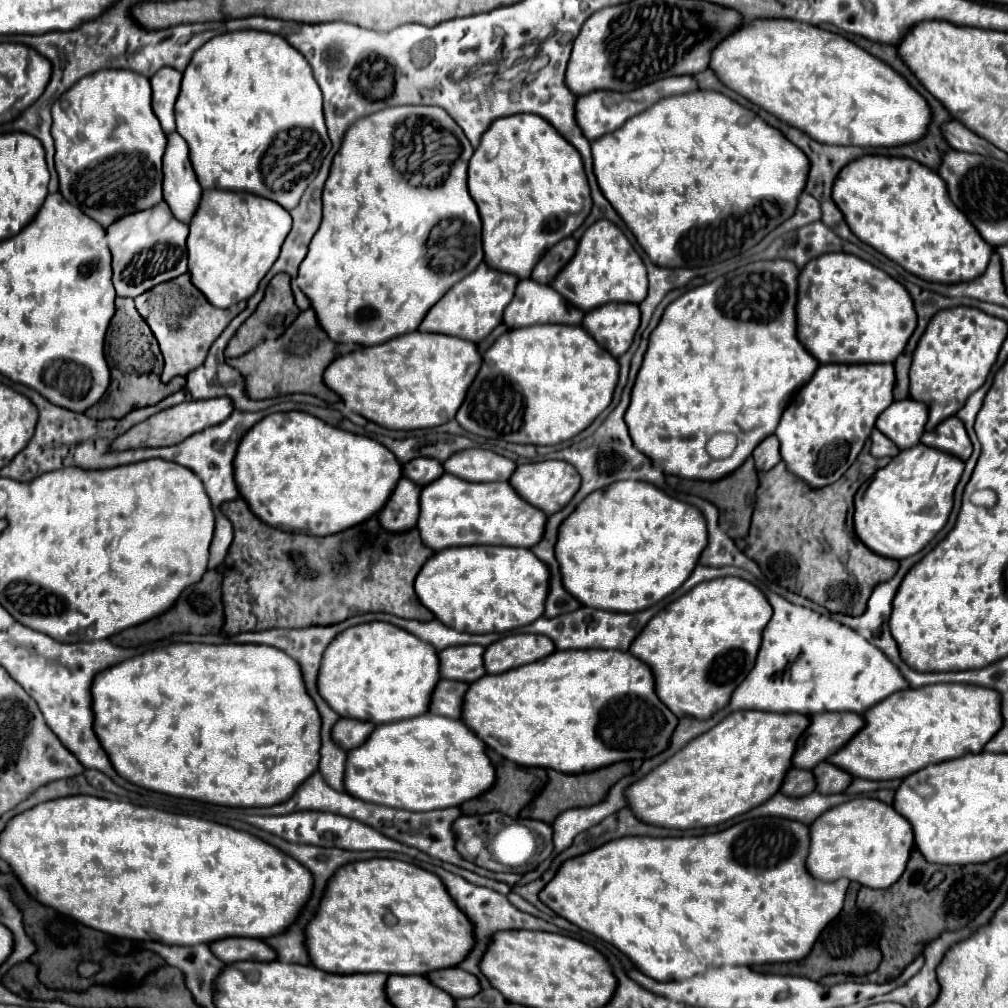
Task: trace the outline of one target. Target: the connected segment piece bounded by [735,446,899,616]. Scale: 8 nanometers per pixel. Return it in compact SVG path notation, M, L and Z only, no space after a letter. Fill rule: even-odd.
M869 446L837 482L825 488L811 488L793 476L781 462L777 468L759 474L759 490L749 536L735 544L759 564L761 572L781 588L801 594L833 614L861 616L873 588L887 582L899 570L899 560L871 552L853 530L853 496L889 458L873 458Z

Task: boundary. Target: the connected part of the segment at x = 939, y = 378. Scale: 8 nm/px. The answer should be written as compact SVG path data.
M949 308L931 318L927 330L917 342L909 372L911 398L927 404L929 408L927 430L933 430L941 420L957 414L965 406L965 400L983 386L1005 336L1007 324L977 308Z

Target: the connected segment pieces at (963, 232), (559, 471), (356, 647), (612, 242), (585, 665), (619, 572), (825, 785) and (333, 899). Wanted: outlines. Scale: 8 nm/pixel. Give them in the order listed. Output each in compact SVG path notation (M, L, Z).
M863 156L847 164L837 176L833 200L861 242L927 282L959 284L975 280L983 276L995 250L949 200L939 174L909 158Z
M543 460L543 462L529 462L529 464L521 464L515 468L513 476L509 478L509 484L515 488L515 492L529 504L533 504L535 508L539 508L541 512L545 512L547 516L551 516L553 512L559 512L579 490L579 474L577 470L561 460Z
M369 622L331 640L321 660L317 690L339 716L383 724L425 714L437 680L435 648L393 624Z
M597 220L585 230L575 256L561 268L549 286L583 312L589 312L607 302L639 304L647 296L647 270L625 234L613 222Z
M557 650L521 668L503 674L485 674L469 686L461 720L503 758L519 766L553 768L565 774L581 774L621 760L655 756L665 750L679 722L659 702L651 668L621 650Z
M627 480L589 494L573 514L563 520L555 544L555 558L561 566L563 586L583 606L609 612L641 612L677 590L691 576L705 544L705 518L697 508L667 496L649 482Z
M821 762L813 768L815 774L815 790L817 792L843 792L849 782L853 780L851 776L845 776L845 772L841 772L839 768L833 768L833 764L829 762Z
M371 858L345 864L325 886L317 914L305 926L305 948L311 964L325 972L383 972L425 974L459 964L473 946L473 928L467 916L449 898L443 882L433 872L393 858Z

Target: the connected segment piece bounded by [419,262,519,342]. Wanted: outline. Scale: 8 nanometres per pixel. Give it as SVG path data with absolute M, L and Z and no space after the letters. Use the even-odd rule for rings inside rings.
M481 262L471 274L467 274L461 282L449 288L449 292L425 314L423 322L419 324L419 330L459 336L471 342L481 342L487 334L491 334L491 330L497 324L501 324L503 310L513 300L517 282L519 278L515 274L495 270L485 262Z

